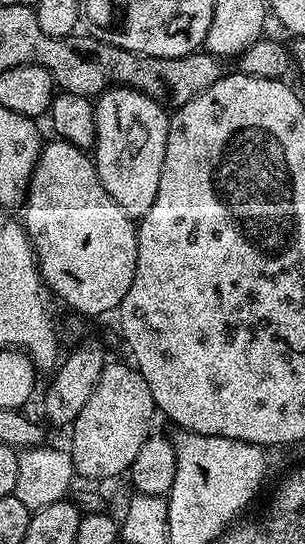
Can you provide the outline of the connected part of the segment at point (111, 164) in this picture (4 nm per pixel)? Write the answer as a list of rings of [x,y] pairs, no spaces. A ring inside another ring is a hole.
[[[109,88],[95,99],[96,107],[96,144],[94,161],[96,171],[102,180],[102,188],[110,192],[110,196],[133,218],[139,220],[146,212],[150,212],[150,204],[154,204],[154,196],[158,196],[158,180],[162,180],[162,160],[166,156],[166,136],[168,135],[169,111],[137,90],[127,88]]]

